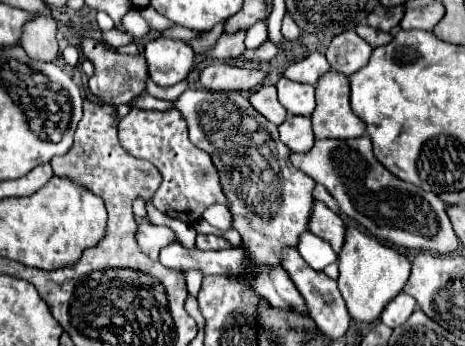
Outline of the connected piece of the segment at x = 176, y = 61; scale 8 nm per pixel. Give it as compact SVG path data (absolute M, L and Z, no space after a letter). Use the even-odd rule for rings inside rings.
M153 39L145 45L145 61L149 69L149 77L157 85L175 85L183 81L193 67L193 49L183 41L173 39Z

